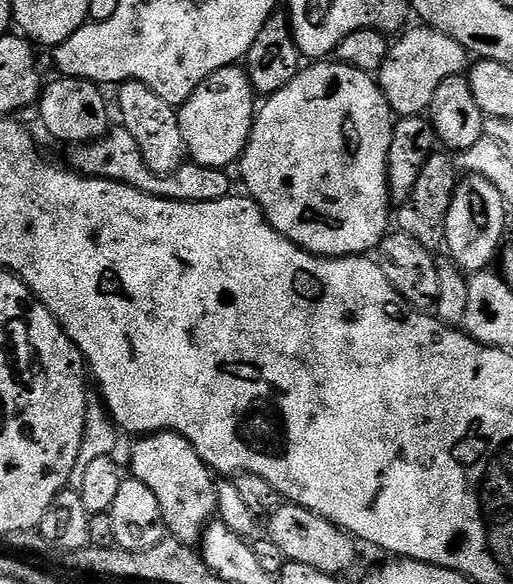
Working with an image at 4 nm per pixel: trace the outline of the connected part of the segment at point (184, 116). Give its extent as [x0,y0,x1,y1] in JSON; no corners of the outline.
[177,66,256,169]

